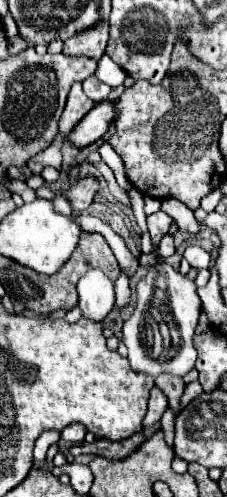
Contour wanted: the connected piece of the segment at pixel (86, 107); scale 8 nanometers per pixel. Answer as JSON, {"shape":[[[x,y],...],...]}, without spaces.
{"shape":[[[76,82],[76,84],[72,86],[70,94],[68,94],[68,102],[66,102],[66,108],[64,108],[62,118],[60,118],[60,132],[62,132],[64,136],[68,136],[70,130],[72,130],[72,126],[74,126],[76,122],[80,122],[80,120],[92,110],[94,104],[96,104],[96,102],[92,102],[92,100],[84,94],[82,84]]]}

